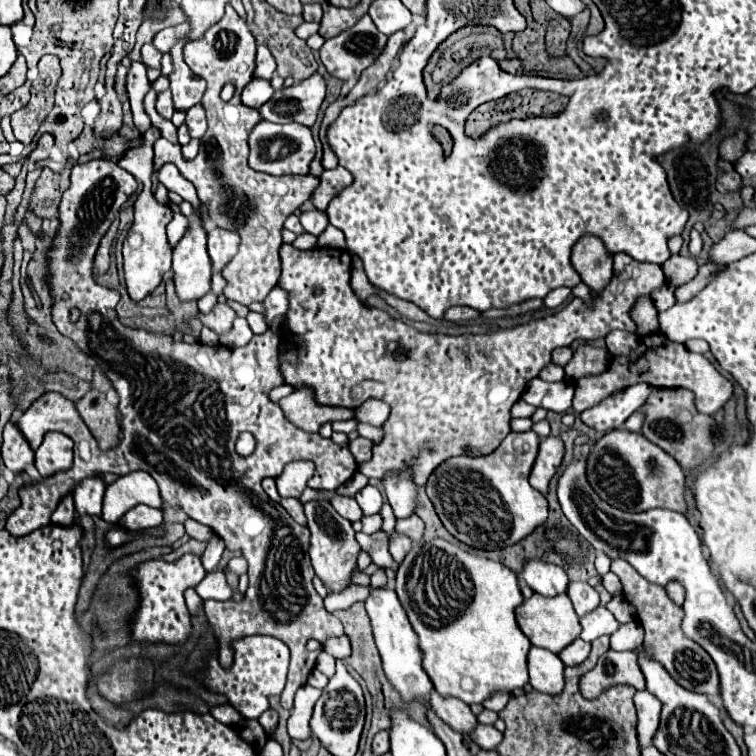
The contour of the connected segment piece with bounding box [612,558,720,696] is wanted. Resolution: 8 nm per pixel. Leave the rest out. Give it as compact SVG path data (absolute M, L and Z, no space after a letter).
M622 558L612 560L612 572L618 574L618 578L622 582L622 594L636 608L638 620L640 620L642 628L646 630L646 636L644 636L646 654L652 660L660 662L666 668L666 672L682 688L692 690L692 692L700 692L706 696L718 696L720 694L720 680L718 680L718 670L714 668L714 660L710 660L710 656L706 656L706 652L702 652L702 648L698 648L698 644L694 644L692 640L682 636L682 630L680 630L682 608L676 606L666 596L664 588L644 580L626 560L622 560Z

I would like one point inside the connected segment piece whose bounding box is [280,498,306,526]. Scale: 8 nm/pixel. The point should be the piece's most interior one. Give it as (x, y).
(294, 507)

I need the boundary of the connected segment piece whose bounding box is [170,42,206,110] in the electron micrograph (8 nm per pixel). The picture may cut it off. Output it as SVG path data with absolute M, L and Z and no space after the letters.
M178 42L170 54L174 56L174 72L170 74L170 90L174 96L174 108L188 110L198 104L206 90L206 80L198 80L182 60L182 42Z

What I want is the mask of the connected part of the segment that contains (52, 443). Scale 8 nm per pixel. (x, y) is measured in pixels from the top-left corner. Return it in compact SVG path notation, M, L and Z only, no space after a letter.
M48 432L36 450L36 468L42 478L64 472L72 466L74 442L62 432Z

